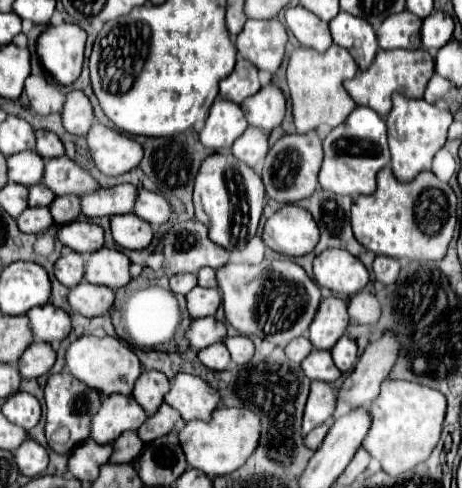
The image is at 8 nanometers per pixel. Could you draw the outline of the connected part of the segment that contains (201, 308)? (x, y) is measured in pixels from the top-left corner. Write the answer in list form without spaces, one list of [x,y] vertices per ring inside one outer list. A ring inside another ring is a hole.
[[[195,287],[185,297],[187,297],[187,309],[189,309],[191,319],[215,315],[215,311],[217,311],[217,307],[221,303],[221,295],[219,295],[217,289]]]

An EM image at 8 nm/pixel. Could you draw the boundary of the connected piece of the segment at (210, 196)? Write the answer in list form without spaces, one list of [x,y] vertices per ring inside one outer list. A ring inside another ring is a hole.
[[[215,153],[207,157],[195,179],[195,219],[209,229],[209,239],[227,251],[243,249],[255,237],[259,217],[263,213],[265,187],[261,177],[237,161],[231,153]]]

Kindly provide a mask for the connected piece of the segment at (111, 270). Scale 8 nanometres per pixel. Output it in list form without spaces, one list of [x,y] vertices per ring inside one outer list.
[[[99,249],[89,255],[85,263],[85,279],[95,285],[105,285],[109,289],[125,287],[131,281],[129,257],[117,249]]]

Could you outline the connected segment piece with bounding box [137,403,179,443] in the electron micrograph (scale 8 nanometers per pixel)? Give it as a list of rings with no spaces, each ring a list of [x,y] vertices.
[[[163,403],[157,413],[153,413],[151,417],[147,417],[145,425],[141,425],[141,429],[137,429],[137,435],[141,441],[149,443],[161,435],[167,435],[171,433],[175,421],[179,419],[179,413],[173,411],[173,407],[169,407],[167,403]]]

